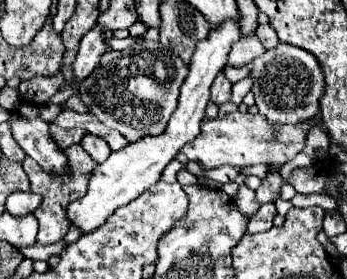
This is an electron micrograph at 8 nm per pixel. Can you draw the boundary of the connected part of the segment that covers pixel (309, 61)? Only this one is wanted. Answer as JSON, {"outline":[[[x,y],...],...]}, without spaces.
{"outline":[[[279,43],[275,51],[267,51],[249,63],[253,73],[253,93],[259,113],[275,125],[303,123],[319,113],[319,97],[323,95],[323,69],[317,57],[305,49]]]}

